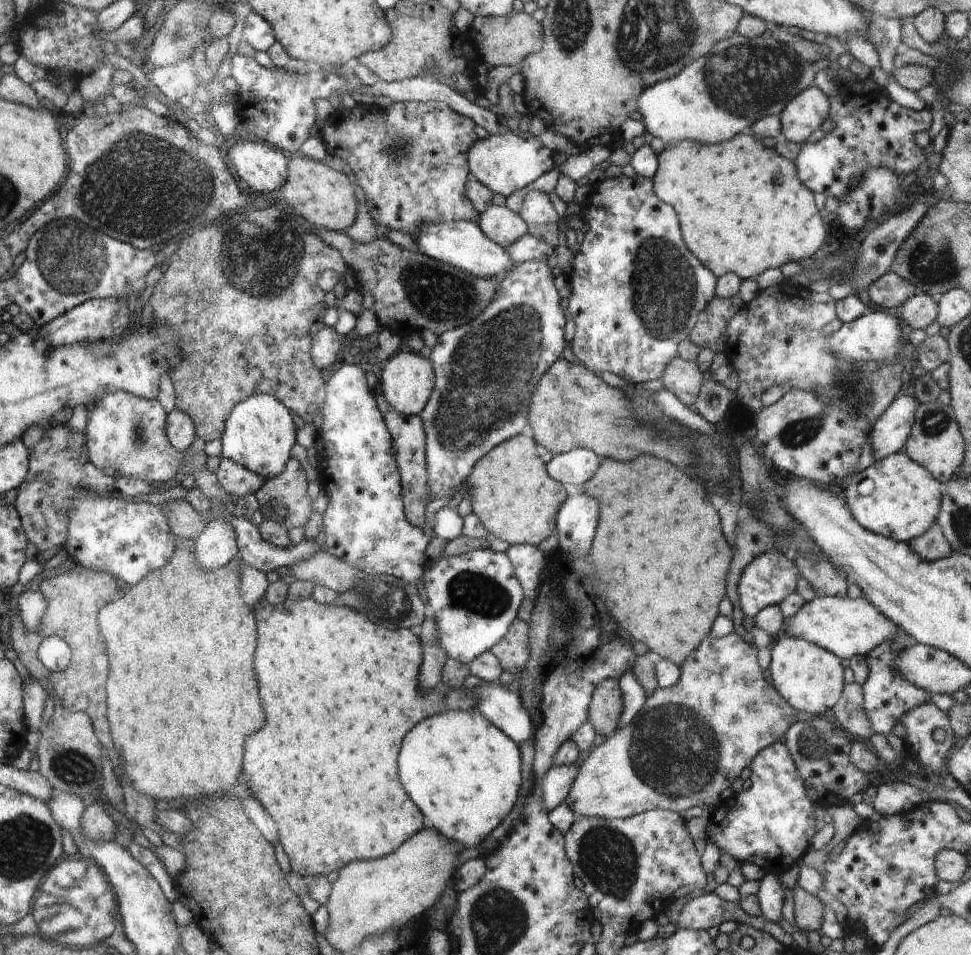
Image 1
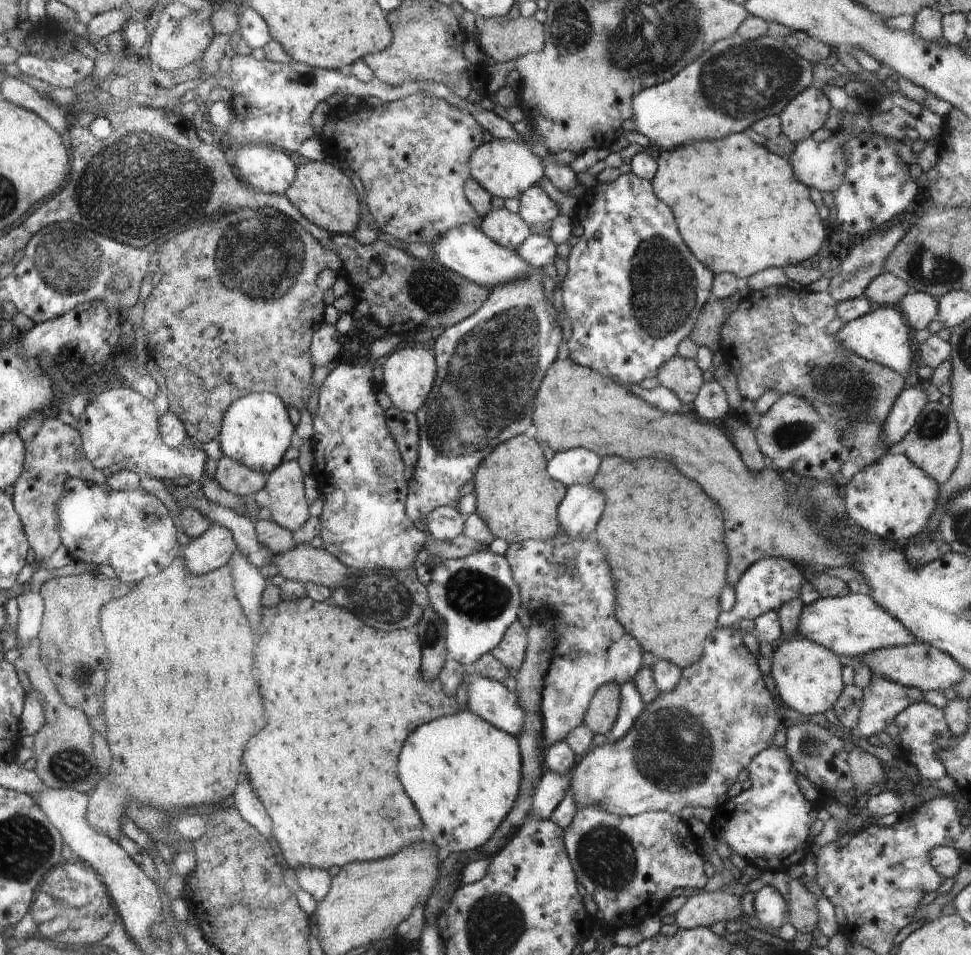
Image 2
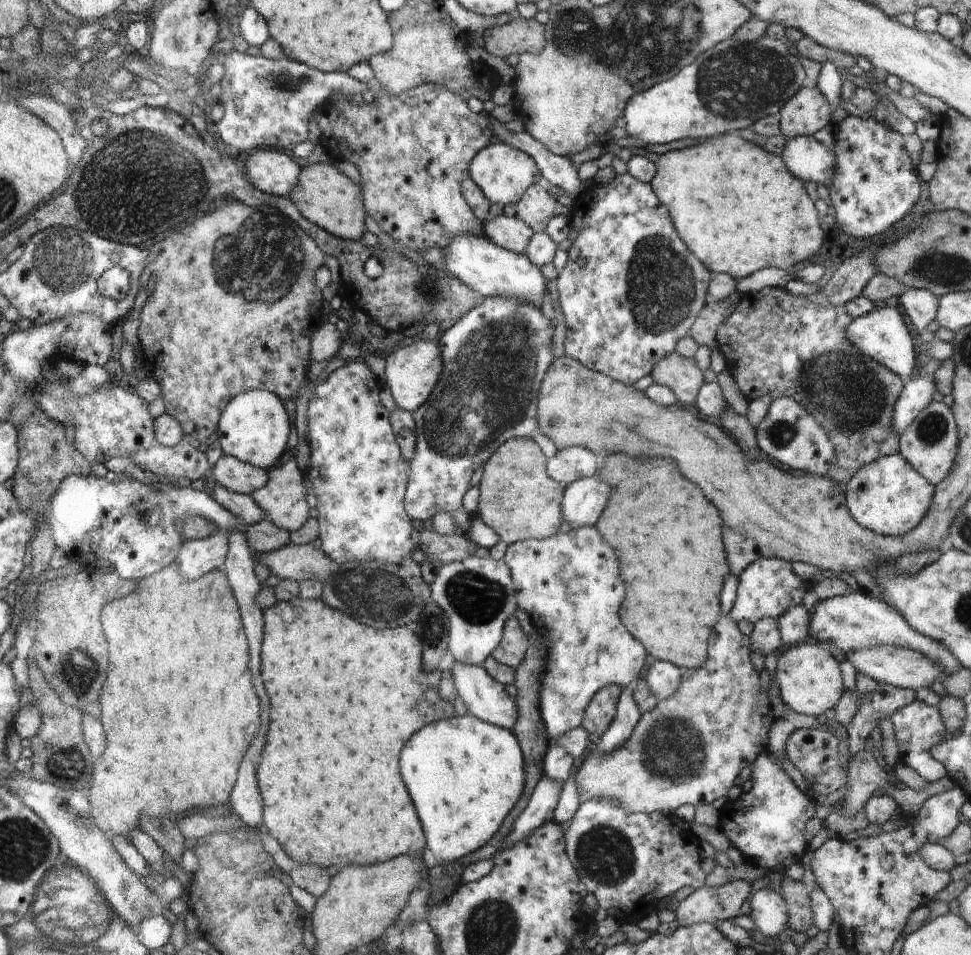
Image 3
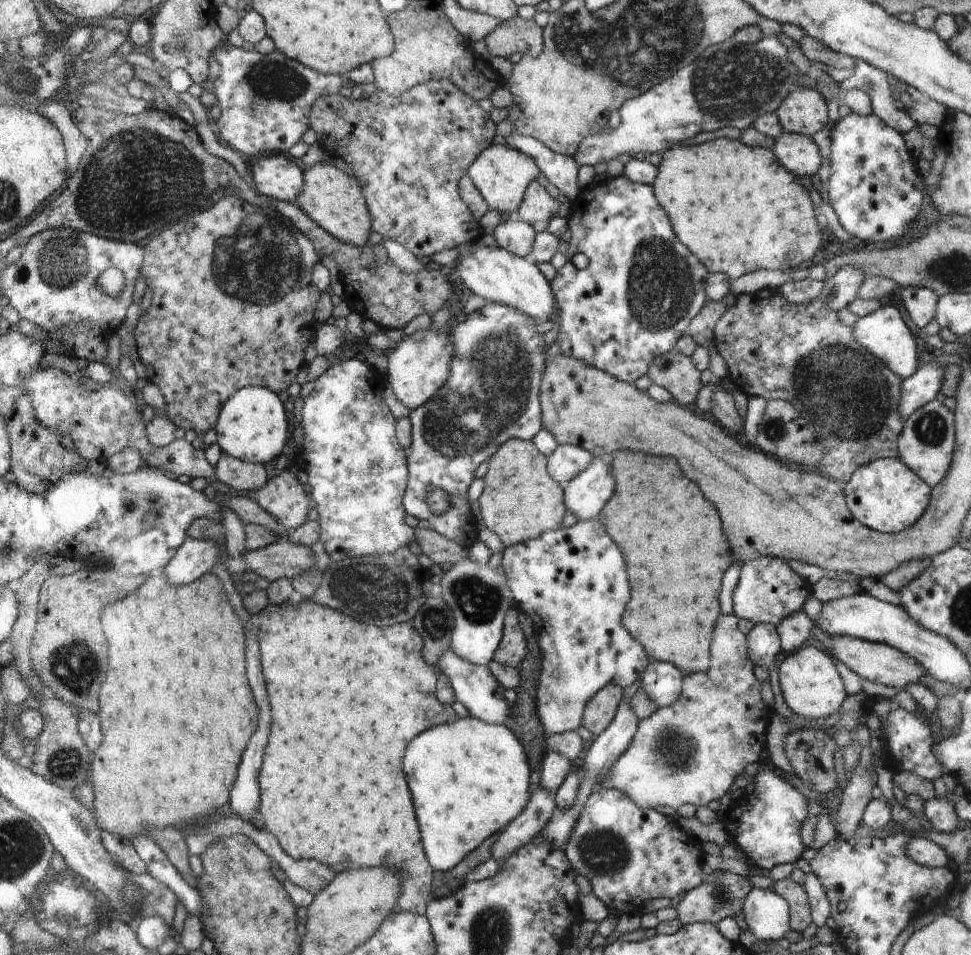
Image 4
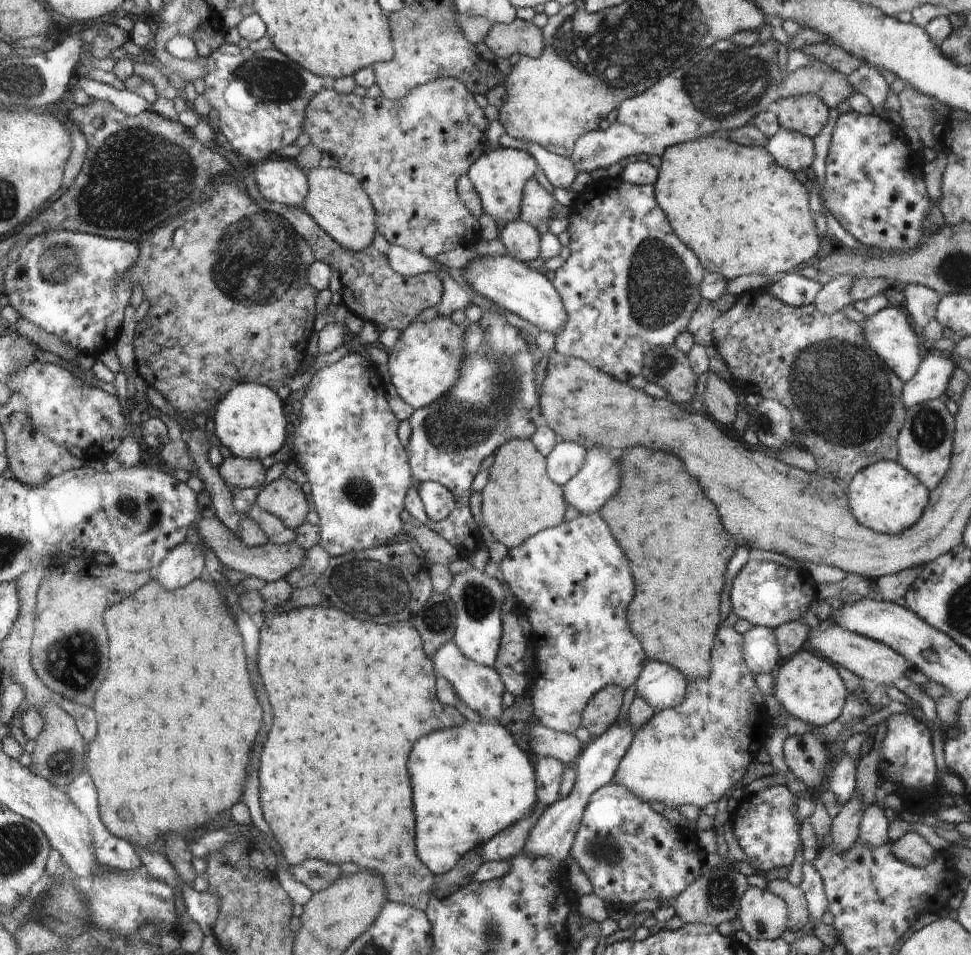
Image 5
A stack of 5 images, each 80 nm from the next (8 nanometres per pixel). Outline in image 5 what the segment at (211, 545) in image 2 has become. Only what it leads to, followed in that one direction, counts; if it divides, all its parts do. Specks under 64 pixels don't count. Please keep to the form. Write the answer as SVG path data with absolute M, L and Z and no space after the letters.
M184 542L158 566L154 582L165 590L175 590L205 576L204 550L198 544Z

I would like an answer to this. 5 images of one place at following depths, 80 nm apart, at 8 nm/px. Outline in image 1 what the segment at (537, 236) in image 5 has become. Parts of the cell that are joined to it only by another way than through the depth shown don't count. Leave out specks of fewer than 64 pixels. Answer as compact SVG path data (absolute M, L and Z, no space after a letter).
M494 205L480 212L477 225L495 243L506 249L530 232L525 219L506 205Z

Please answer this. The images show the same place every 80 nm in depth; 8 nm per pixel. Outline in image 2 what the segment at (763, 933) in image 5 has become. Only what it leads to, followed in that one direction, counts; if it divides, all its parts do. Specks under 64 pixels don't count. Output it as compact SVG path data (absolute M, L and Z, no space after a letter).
M766 885L755 894L754 908L755 917L762 926L780 928L788 921L786 902L778 889L771 885Z

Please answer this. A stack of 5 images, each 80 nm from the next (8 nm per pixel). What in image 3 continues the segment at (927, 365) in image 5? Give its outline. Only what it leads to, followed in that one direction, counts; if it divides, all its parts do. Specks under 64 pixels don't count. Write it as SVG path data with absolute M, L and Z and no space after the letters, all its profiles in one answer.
M920 374L915 377L908 378L903 384L902 392L899 394L898 400L895 404L893 414L893 429L900 436L918 416L921 410L924 410L928 403L932 401L932 394L935 391L935 382L932 376L921 376Z

